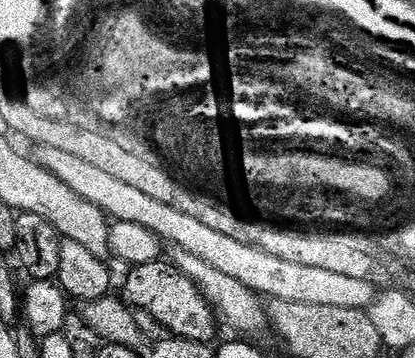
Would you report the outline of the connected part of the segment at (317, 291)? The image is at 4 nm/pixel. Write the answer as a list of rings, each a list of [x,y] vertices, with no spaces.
[[[35,145],[33,147],[33,149],[34,149],[34,152],[32,151],[32,159],[34,162],[36,162],[44,170],[50,171],[50,173],[52,173],[52,175],[54,175],[58,180],[62,180],[62,184],[66,184],[66,188],[70,188],[70,192],[78,192],[78,196],[82,196],[82,200],[90,200],[90,204],[94,204],[95,206],[97,206],[97,208],[100,209],[102,211],[102,213],[104,213],[104,215],[106,215],[109,219],[112,219],[112,220],[115,220],[118,222],[129,222],[130,224],[142,224],[142,228],[150,228],[150,232],[154,232],[165,243],[174,242],[172,244],[177,249],[185,250],[186,252],[193,253],[194,256],[198,256],[198,260],[206,260],[206,264],[210,264],[213,268],[218,268],[218,272],[222,272],[223,274],[225,274],[226,276],[230,276],[234,280],[239,280],[243,286],[245,286],[246,288],[250,288],[252,291],[254,291],[254,293],[263,296],[265,299],[275,300],[277,302],[289,302],[290,304],[319,304],[320,306],[325,307],[325,308],[354,308],[355,310],[363,310],[363,311],[367,311],[368,307],[371,306],[372,303],[376,301],[376,295],[378,293],[377,287],[376,288],[372,287],[371,285],[373,283],[371,281],[369,281],[369,279],[367,279],[367,278],[355,278],[354,276],[341,276],[338,272],[330,272],[330,271],[323,269],[323,268],[309,268],[306,264],[294,264],[291,260],[280,259],[279,256],[270,256],[270,252],[266,252],[264,249],[262,249],[260,247],[259,244],[251,246],[250,244],[242,244],[238,240],[230,240],[230,236],[222,236],[222,232],[218,232],[214,228],[209,228],[209,226],[207,226],[206,224],[198,224],[198,220],[194,220],[194,216],[186,216],[186,212],[178,212],[178,208],[170,208],[170,204],[161,204],[159,200],[154,200],[150,196],[145,196],[145,194],[143,194],[143,192],[141,192],[139,190],[135,190],[133,187],[130,187],[130,186],[126,185],[125,183],[118,181],[114,176],[109,176],[107,174],[107,172],[102,172],[100,169],[98,169],[98,167],[91,165],[87,160],[81,160],[81,158],[79,158],[78,156],[70,156],[70,152],[62,152],[58,148],[50,148],[48,146],[41,146],[41,145]]]

